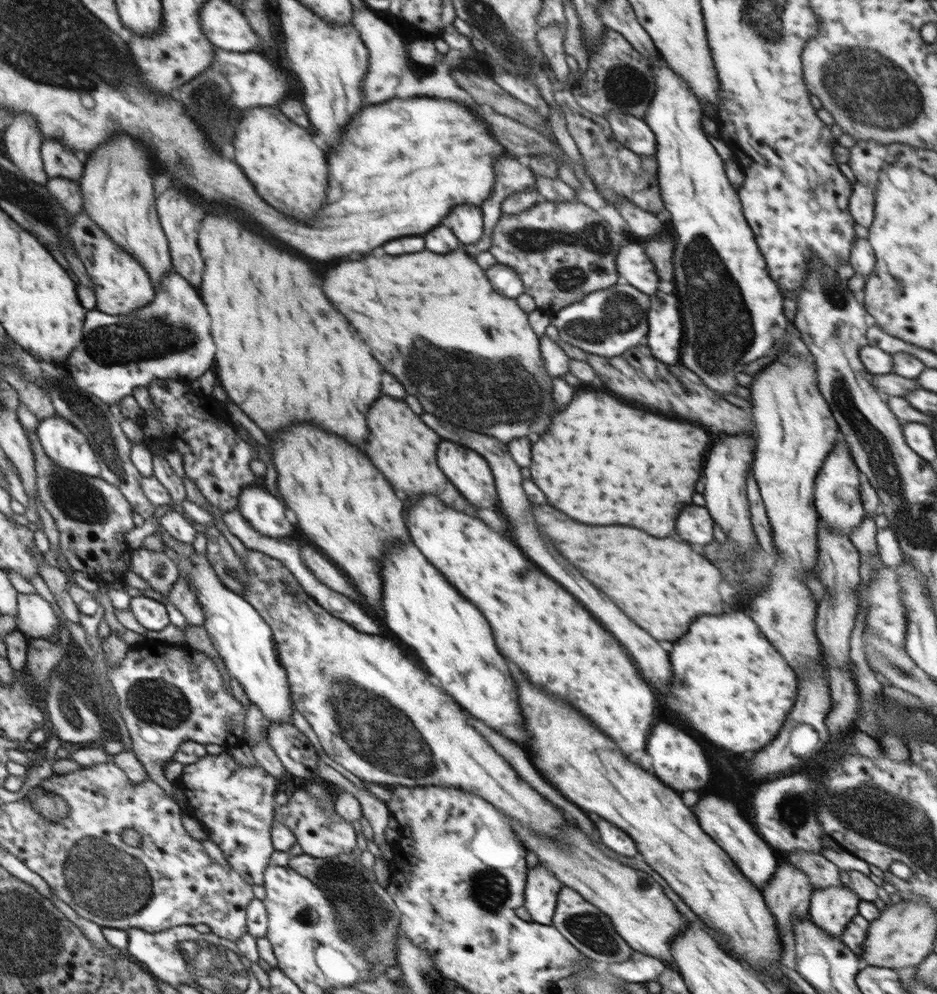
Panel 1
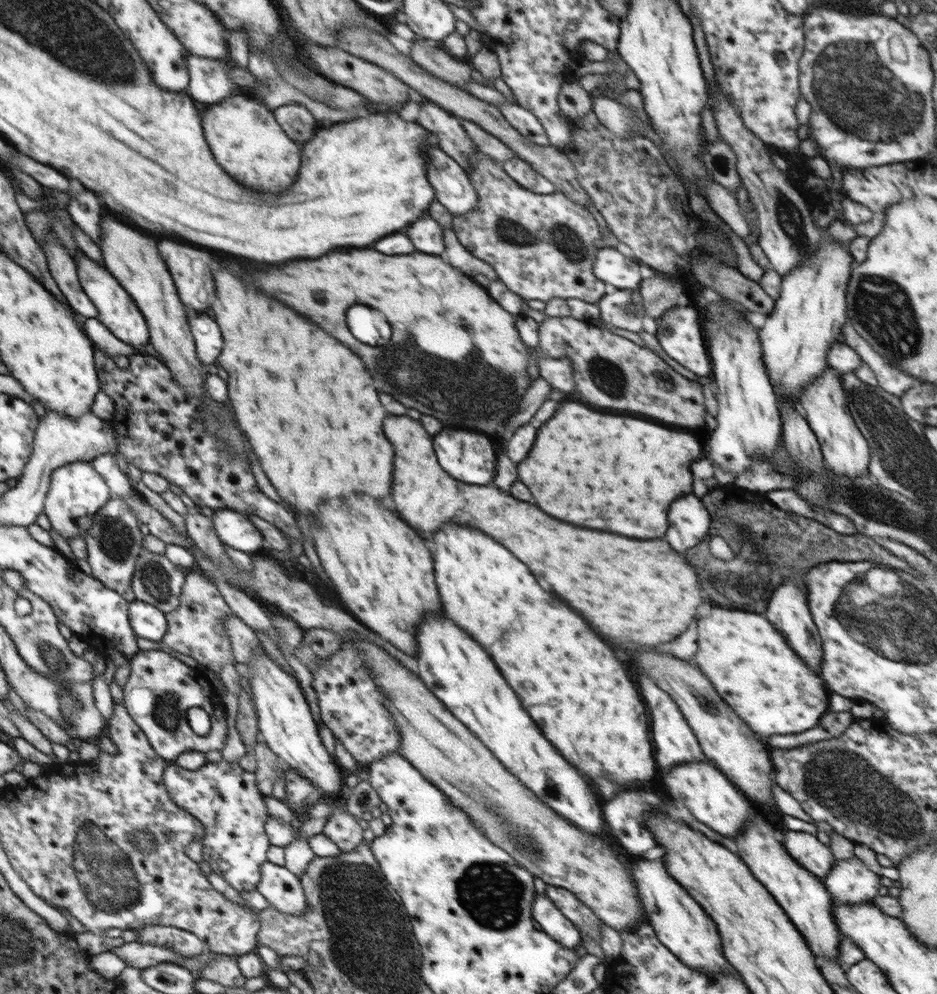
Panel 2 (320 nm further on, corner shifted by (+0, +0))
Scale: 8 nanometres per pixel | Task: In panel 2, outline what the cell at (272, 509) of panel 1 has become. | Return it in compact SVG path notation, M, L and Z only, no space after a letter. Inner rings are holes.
M218 509L211 520L221 543L249 555L263 552L264 537L248 519L248 514Z

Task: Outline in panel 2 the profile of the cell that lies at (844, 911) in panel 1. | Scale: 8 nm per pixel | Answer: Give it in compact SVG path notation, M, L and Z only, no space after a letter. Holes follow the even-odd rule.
M854 856L837 860L822 881L831 894L832 902L845 905L870 902L882 888L881 876L874 873L864 862Z

